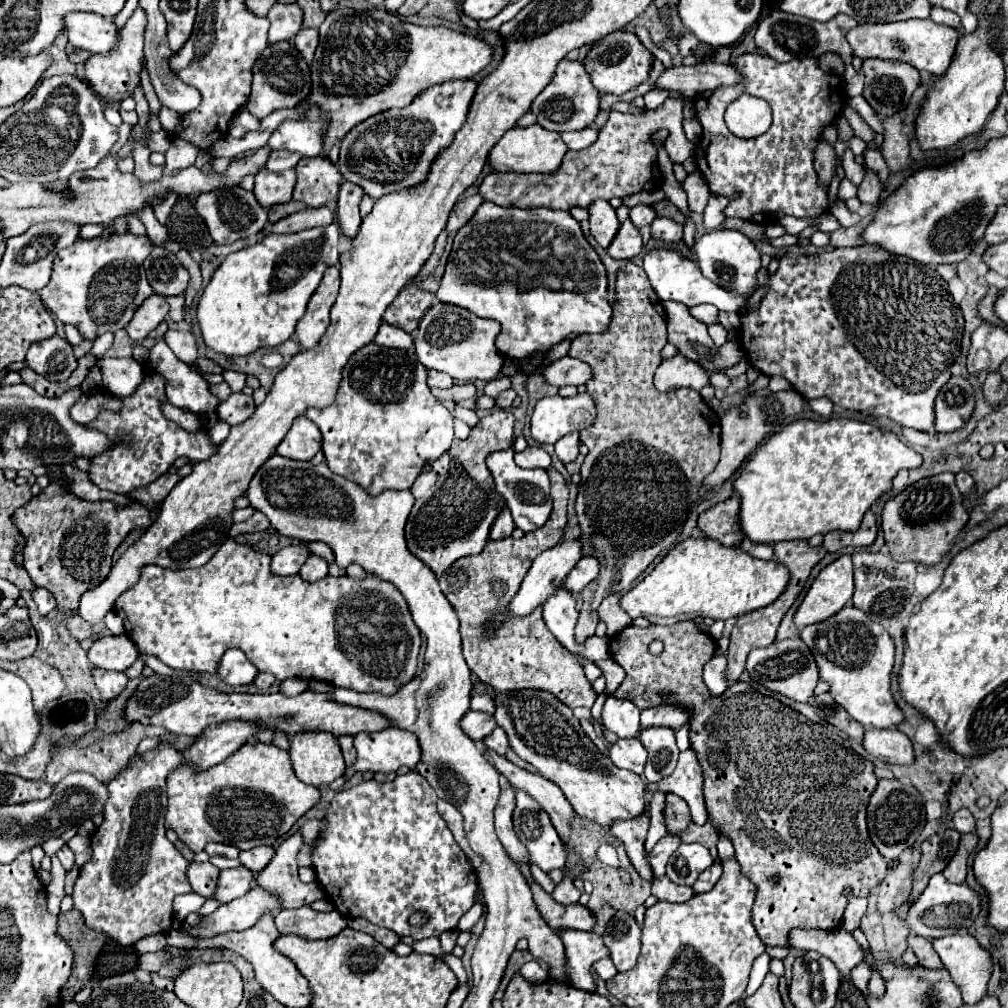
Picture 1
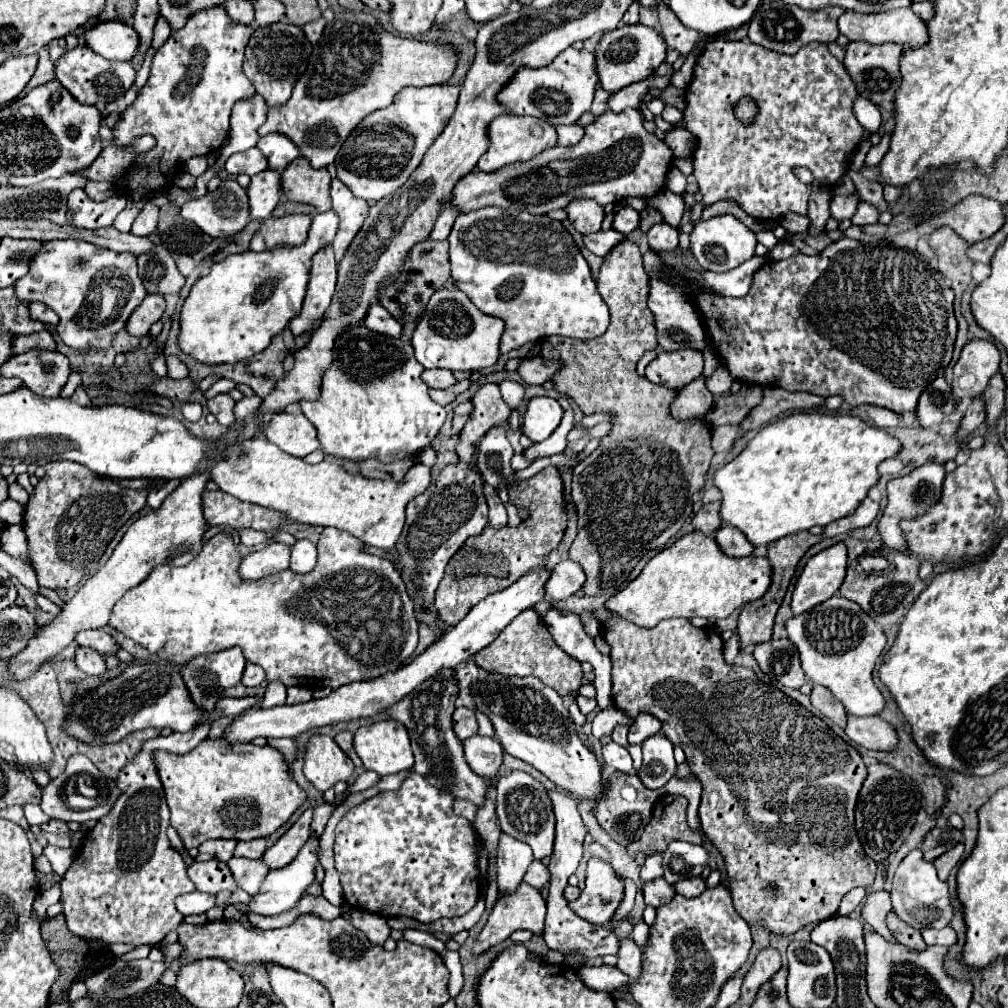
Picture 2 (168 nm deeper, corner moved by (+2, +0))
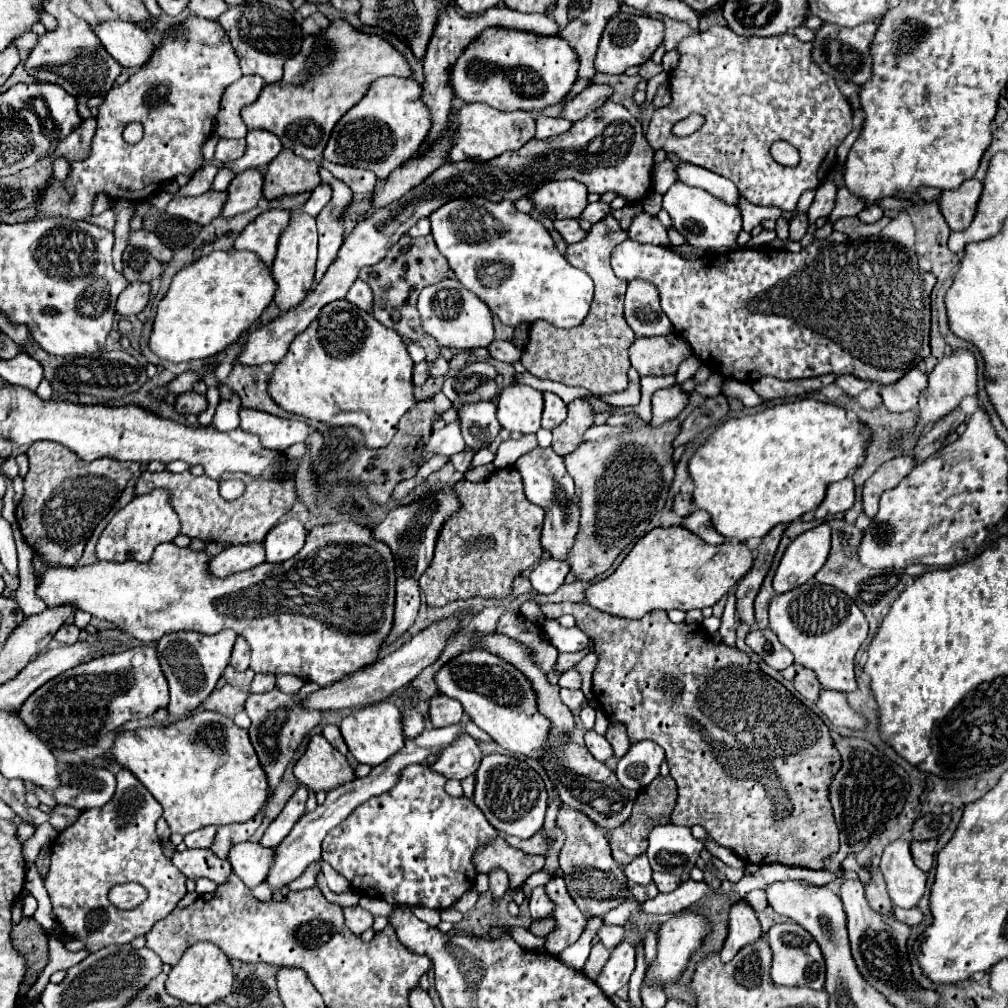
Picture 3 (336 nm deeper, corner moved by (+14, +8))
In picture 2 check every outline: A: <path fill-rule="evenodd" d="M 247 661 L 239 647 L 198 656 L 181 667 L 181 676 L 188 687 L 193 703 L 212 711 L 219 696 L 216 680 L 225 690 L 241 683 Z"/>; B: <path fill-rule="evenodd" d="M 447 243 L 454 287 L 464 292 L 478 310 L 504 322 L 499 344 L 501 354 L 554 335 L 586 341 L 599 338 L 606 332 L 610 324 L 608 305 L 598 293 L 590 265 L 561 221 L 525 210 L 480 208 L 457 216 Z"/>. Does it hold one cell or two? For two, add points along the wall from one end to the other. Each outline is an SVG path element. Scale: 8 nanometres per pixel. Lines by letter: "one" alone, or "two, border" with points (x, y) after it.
A: one
B: one

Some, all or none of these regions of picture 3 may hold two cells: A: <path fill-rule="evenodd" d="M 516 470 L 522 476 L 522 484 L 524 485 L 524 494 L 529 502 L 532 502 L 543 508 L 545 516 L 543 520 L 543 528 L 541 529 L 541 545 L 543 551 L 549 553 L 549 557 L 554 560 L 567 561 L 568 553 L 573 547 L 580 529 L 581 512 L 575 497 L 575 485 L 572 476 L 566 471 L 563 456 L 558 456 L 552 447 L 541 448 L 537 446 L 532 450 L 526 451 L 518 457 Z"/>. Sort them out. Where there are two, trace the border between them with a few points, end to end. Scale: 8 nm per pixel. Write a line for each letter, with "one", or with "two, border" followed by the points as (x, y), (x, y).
A: one

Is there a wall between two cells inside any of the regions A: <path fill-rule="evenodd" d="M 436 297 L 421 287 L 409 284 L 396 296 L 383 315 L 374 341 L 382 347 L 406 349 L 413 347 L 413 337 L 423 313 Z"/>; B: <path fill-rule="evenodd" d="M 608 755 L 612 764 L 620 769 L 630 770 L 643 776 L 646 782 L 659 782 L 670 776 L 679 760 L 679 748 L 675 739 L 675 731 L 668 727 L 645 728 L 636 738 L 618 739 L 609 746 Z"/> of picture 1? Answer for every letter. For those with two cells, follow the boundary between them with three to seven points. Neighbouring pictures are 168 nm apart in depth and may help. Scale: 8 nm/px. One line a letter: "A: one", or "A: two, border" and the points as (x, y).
A: two, border (383, 321), (398, 325), (413, 334)
B: two, border (638, 737), (646, 752), (642, 775)

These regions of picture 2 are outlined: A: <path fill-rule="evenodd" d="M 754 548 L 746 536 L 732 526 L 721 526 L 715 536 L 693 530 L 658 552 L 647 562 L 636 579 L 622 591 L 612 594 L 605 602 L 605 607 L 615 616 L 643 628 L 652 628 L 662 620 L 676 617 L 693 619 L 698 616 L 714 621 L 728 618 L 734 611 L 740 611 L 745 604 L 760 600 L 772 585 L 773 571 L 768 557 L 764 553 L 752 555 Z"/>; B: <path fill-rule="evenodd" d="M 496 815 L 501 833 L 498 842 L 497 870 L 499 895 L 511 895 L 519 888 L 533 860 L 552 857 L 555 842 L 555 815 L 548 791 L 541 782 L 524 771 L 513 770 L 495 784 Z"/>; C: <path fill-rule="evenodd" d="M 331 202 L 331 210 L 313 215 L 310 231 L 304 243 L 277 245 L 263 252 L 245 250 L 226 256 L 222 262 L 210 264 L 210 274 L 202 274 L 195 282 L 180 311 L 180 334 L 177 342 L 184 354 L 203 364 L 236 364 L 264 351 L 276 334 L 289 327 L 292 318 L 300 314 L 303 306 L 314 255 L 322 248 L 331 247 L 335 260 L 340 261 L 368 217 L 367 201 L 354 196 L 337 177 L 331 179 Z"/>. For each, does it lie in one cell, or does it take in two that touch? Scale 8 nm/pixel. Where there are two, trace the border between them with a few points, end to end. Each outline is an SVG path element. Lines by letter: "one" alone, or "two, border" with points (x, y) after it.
A: two, border (715, 536), (715, 542), (728, 555), (735, 557), (751, 555)
B: two, border (501, 831), (505, 831), (526, 843), (531, 848), (534, 859)
C: two, border (331, 210), (338, 218), (338, 226), (331, 241), (331, 246)

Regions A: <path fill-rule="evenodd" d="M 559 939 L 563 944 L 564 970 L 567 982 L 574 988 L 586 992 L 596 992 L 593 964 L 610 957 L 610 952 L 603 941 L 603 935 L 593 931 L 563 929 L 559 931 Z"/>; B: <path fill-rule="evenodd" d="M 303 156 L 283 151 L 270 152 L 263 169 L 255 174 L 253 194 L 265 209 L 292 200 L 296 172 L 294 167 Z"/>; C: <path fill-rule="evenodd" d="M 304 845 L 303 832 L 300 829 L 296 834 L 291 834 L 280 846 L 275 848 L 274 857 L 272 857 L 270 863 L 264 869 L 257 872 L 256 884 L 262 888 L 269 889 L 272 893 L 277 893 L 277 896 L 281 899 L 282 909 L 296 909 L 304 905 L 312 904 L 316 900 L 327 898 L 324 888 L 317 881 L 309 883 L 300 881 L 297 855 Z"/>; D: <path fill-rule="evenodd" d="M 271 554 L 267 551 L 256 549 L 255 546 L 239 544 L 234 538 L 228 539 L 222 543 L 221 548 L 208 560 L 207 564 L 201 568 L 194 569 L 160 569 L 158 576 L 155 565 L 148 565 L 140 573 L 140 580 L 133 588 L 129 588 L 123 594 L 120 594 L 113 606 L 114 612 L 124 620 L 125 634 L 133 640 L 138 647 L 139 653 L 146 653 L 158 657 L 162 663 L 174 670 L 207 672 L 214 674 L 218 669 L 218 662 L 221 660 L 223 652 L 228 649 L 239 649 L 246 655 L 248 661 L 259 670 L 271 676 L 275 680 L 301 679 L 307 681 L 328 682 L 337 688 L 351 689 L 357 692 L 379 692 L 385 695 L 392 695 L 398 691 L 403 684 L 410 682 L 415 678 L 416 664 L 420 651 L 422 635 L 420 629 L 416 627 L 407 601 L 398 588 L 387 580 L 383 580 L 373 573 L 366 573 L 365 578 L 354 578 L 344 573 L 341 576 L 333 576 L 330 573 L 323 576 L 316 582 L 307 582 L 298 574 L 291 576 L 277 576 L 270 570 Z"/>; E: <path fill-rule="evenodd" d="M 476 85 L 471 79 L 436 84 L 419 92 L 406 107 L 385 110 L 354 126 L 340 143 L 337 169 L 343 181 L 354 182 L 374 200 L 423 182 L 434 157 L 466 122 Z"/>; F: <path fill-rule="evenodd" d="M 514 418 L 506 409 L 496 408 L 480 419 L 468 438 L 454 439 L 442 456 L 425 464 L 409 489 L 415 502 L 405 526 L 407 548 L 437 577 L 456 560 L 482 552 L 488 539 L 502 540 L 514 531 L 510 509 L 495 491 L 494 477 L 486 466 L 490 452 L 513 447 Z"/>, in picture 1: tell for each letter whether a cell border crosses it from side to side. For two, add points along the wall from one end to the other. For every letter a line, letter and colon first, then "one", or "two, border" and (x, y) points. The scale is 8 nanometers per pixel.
A: one
B: two, border (263, 169), (269, 171), (293, 169)
C: one
D: one
E: one
F: two, border (505, 507), (493, 519), (489, 528), (489, 538)

